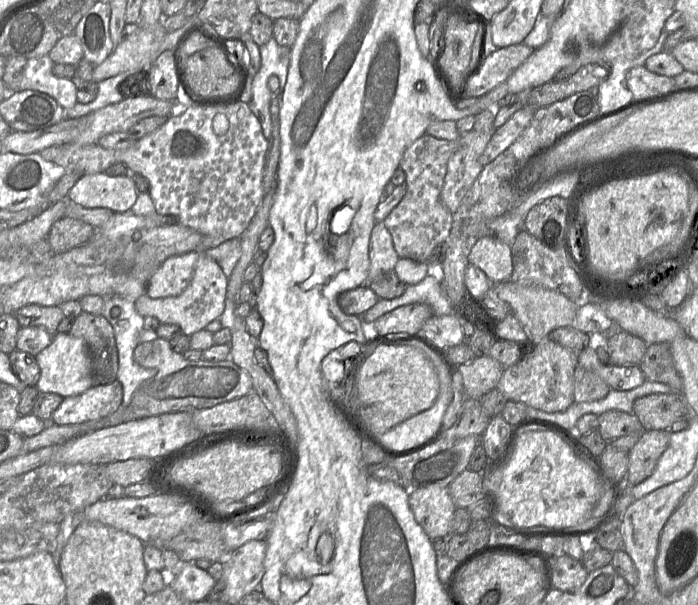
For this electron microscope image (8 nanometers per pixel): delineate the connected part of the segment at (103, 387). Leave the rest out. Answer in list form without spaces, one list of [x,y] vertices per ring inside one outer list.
[[[115,379],[109,384],[94,385],[80,395],[64,398],[52,420],[58,426],[98,420],[117,411],[122,401],[122,385]]]

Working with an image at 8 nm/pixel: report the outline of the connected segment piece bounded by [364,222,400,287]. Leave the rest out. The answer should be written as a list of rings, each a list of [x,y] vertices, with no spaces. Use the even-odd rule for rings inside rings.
[[[376,222],[369,242],[370,268],[364,286],[377,279],[380,275],[394,270],[400,259],[396,252],[390,232],[383,222]]]

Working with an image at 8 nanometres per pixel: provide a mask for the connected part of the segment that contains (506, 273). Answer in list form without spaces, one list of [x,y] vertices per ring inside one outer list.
[[[484,236],[471,249],[468,262],[481,269],[492,283],[508,281],[513,272],[512,247],[497,237]]]

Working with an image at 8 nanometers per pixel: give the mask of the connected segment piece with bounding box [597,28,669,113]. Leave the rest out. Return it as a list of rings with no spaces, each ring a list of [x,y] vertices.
[[[663,28],[653,48],[633,59],[615,60],[609,64],[610,74],[608,78],[598,86],[599,94],[597,102],[601,113],[618,109],[634,98],[626,84],[628,72],[634,67],[644,66],[650,56],[664,51],[664,43],[668,35],[668,32]]]

